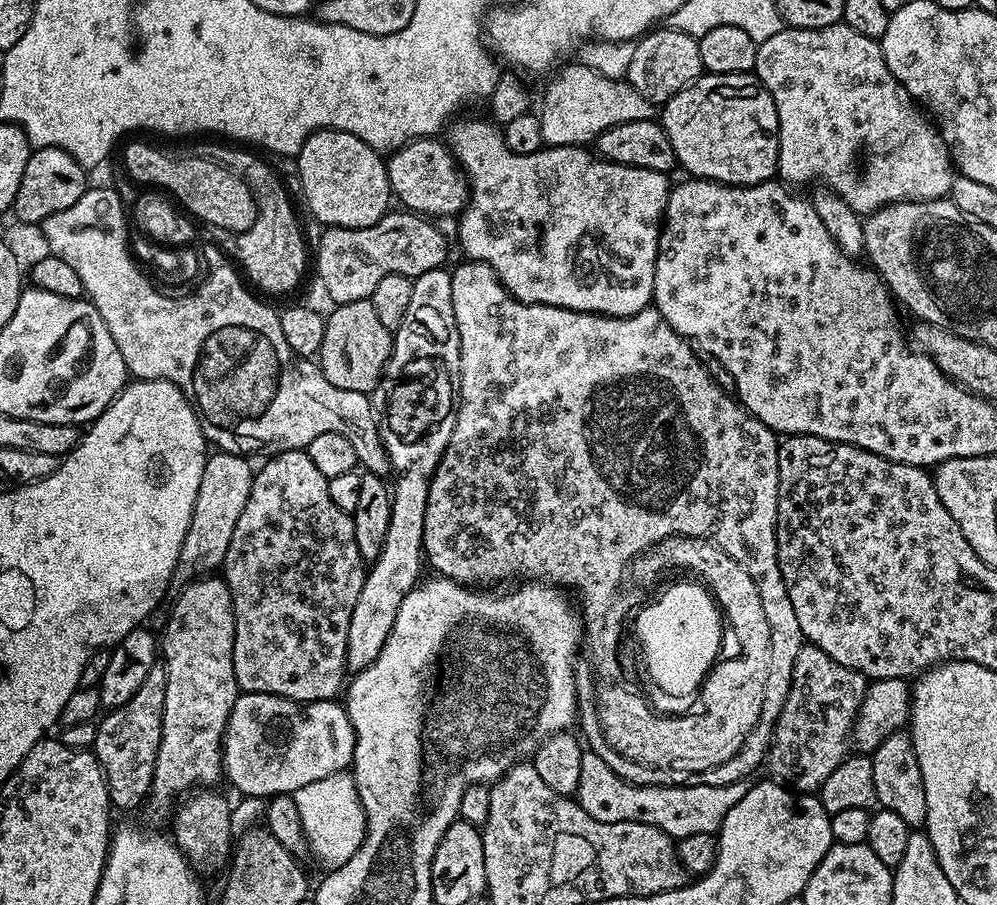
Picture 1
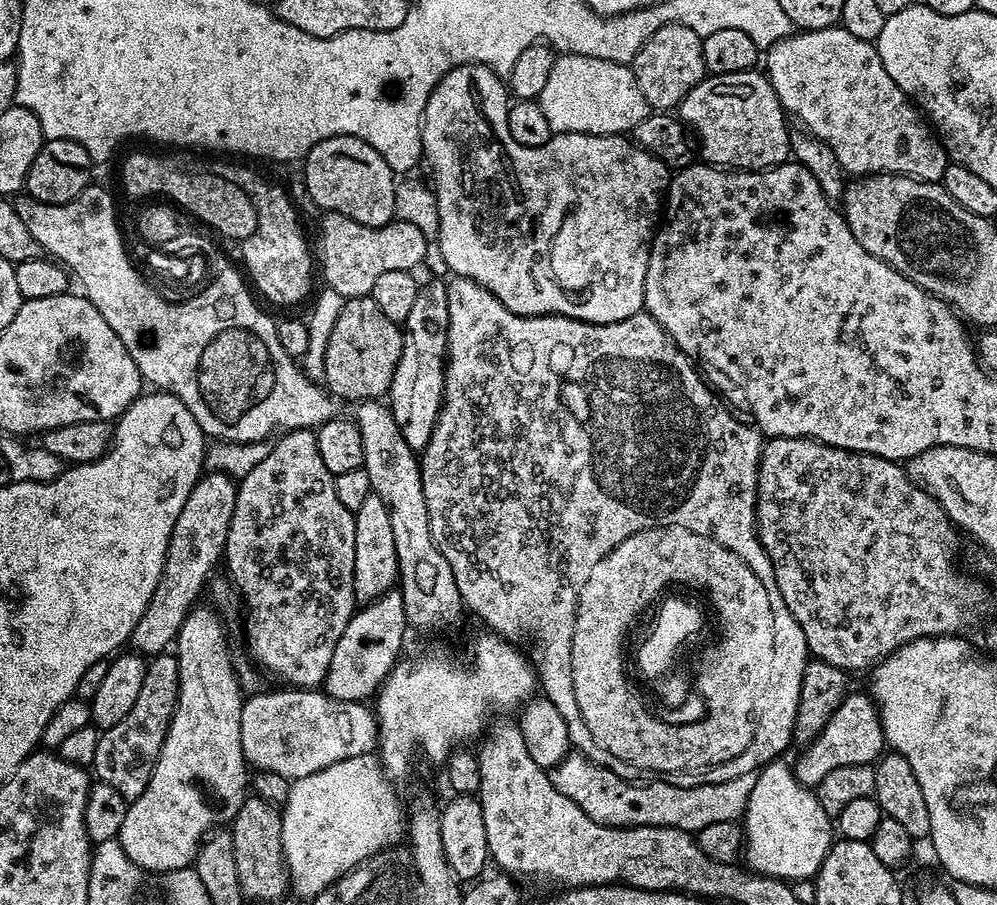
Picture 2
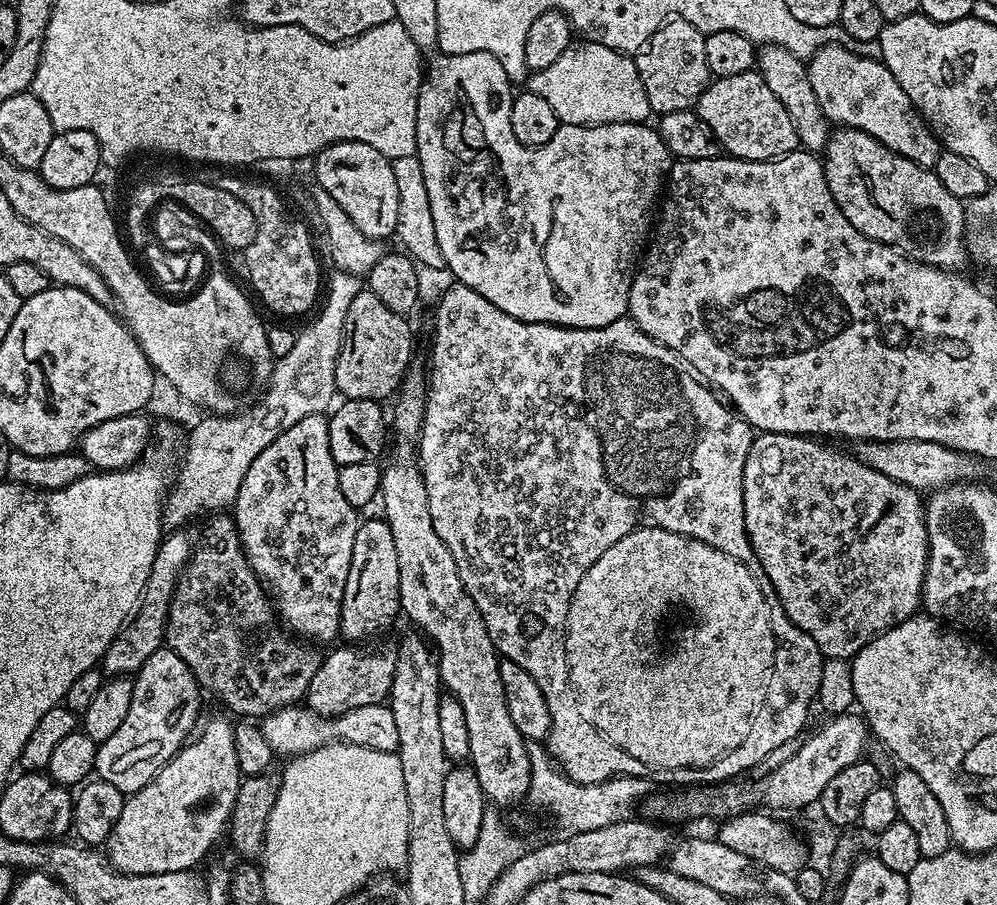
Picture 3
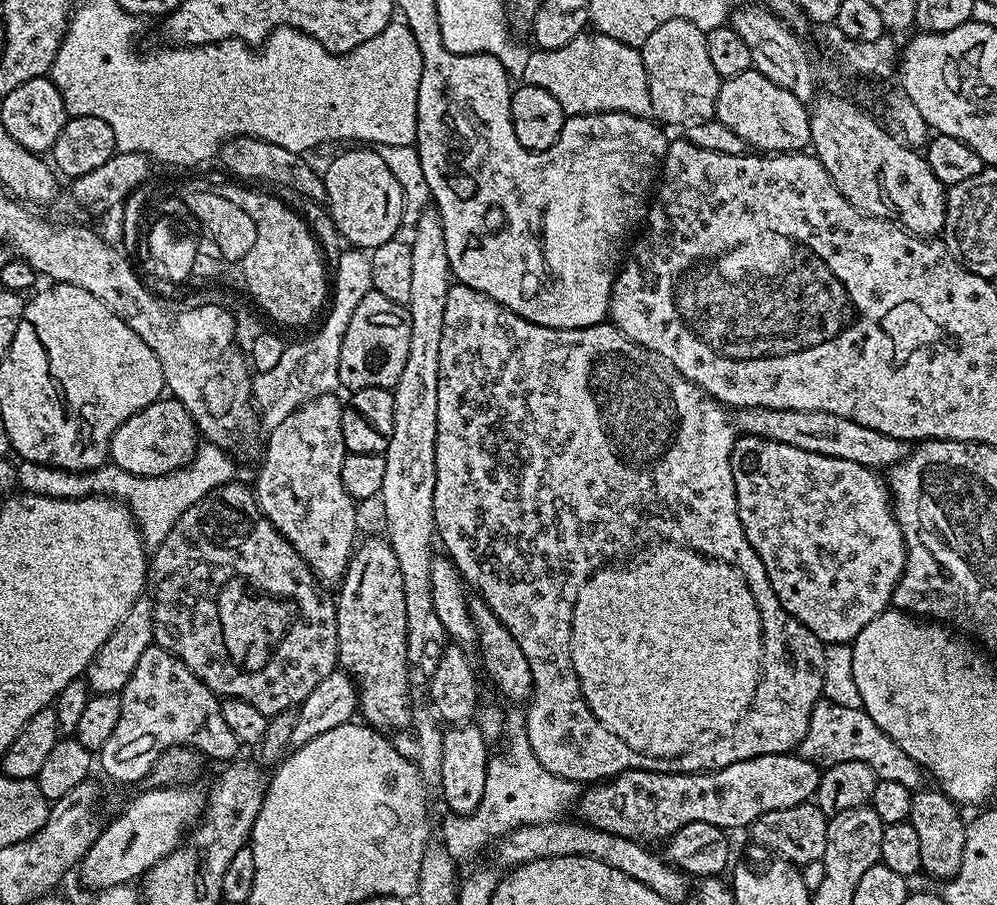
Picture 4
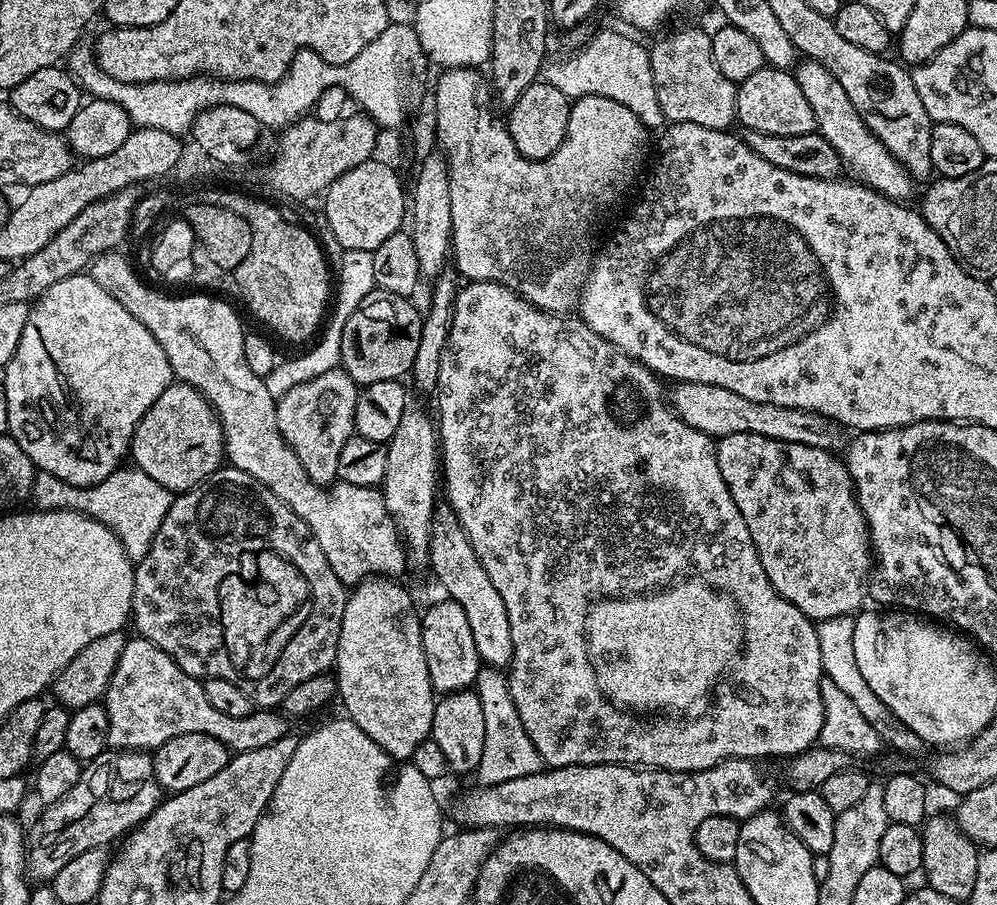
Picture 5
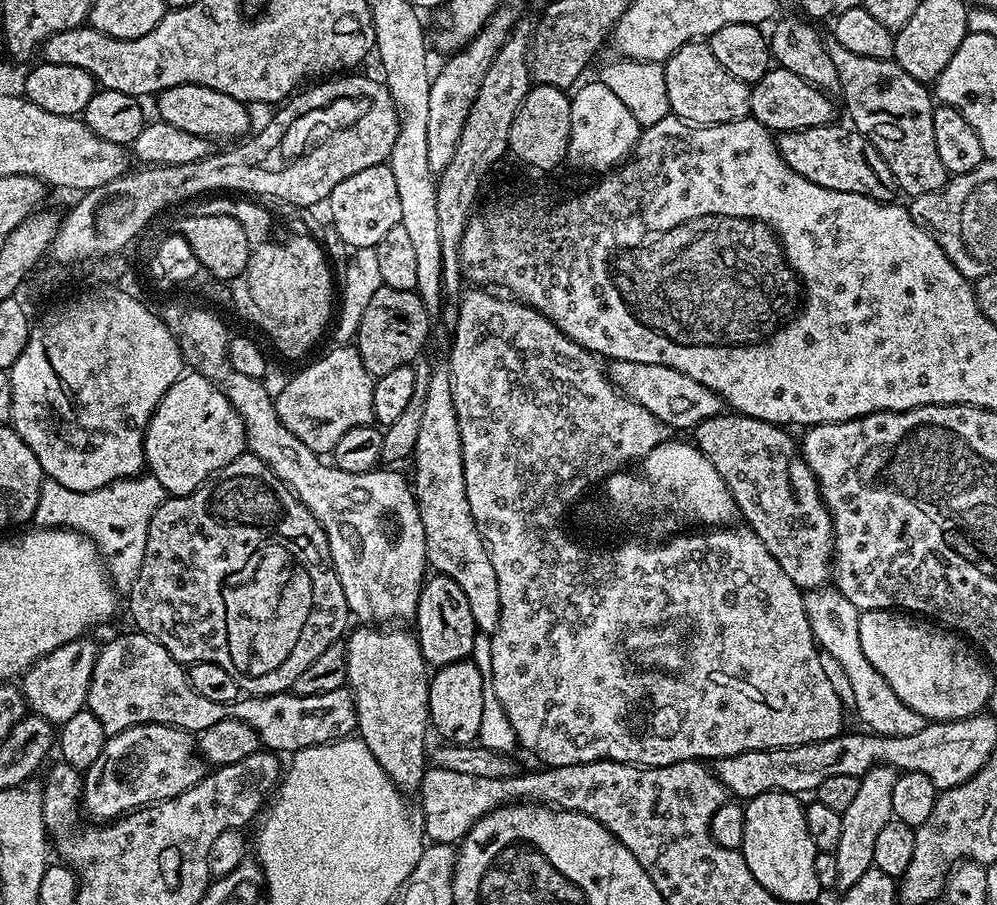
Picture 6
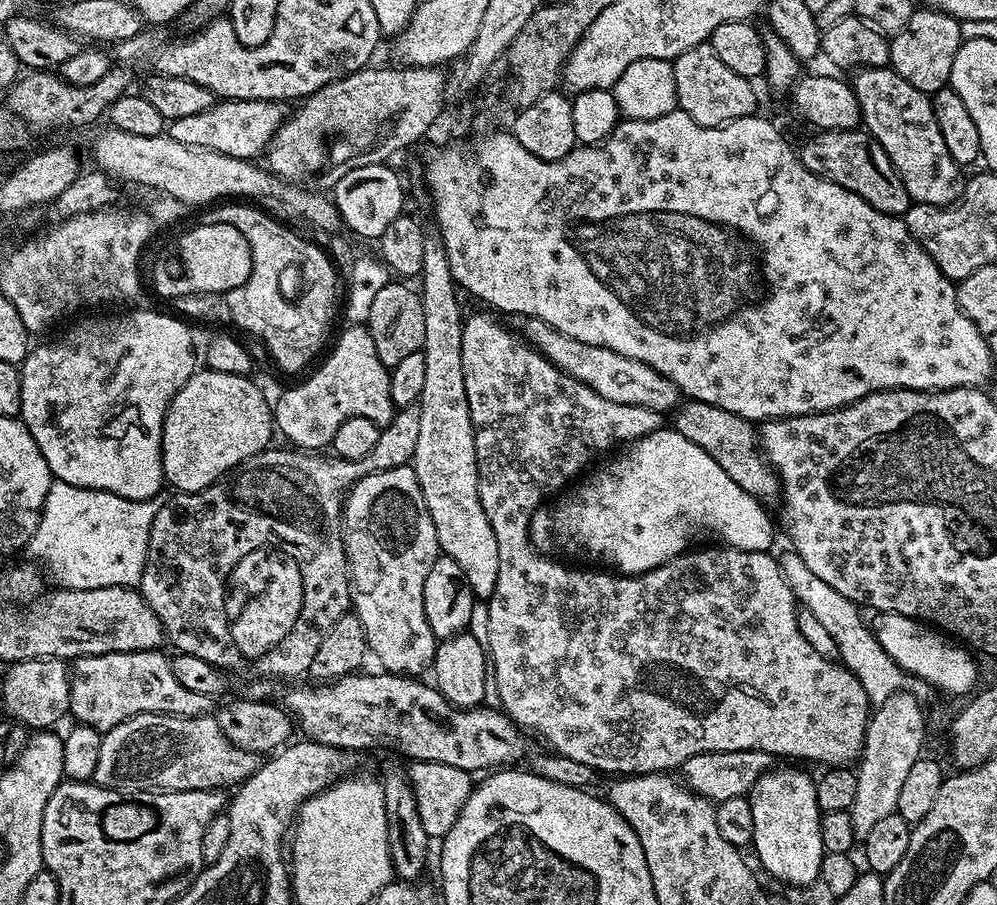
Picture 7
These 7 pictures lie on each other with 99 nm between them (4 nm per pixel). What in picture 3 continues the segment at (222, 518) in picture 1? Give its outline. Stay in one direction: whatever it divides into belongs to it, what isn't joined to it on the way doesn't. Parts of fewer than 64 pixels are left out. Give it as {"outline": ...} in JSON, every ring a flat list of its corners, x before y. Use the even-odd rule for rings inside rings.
{"outline":[[172,530,161,539,158,554,154,554,154,566,150,566,150,578,146,582,144,597,140,599,140,610,124,625,114,642,106,650,102,661,102,672,105,677,131,677,146,662,146,658,165,647,164,631,168,625,170,602,178,586,181,574,192,557,194,540,187,536,187,531]]}

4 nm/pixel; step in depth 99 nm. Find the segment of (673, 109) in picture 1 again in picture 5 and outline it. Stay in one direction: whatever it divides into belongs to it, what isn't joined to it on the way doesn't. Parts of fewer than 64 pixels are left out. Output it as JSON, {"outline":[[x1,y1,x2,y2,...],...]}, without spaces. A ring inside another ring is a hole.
{"outline":[[766,66,750,74,736,89,736,120,741,129,753,128,762,134,810,134,816,131,814,110,802,95,795,75,791,71]]}

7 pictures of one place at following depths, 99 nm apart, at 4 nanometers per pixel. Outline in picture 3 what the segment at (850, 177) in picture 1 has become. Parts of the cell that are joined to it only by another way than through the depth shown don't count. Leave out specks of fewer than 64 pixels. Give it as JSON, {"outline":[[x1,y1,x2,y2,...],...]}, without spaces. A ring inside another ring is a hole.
{"outline":[[828,44,815,52,806,67,814,98,818,98,822,114,833,125,862,130,896,155,910,158,923,168,935,169,942,145,883,62,854,54,841,44]]}

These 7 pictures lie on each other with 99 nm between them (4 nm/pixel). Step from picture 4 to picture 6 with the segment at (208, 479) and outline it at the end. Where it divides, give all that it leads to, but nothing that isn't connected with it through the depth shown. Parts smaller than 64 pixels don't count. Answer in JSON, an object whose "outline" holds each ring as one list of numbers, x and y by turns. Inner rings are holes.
{"outline":[[151,474,128,476,89,492,70,490,70,486,62,486,62,482,46,478,38,494,34,524,37,528,70,528,89,536,104,557,104,566,111,575,113,585,127,590,134,578,138,578,138,570,142,570,150,518,154,518,158,506,162,506,165,499,162,482]]}

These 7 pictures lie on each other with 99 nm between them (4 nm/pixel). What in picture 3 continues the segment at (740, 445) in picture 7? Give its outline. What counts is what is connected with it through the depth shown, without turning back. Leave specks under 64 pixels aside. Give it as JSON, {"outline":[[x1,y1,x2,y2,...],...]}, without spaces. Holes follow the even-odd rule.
{"outline":[[760,432,759,434,753,435,750,454,746,454,746,466,742,470,742,502,744,503,744,517,746,518,746,534,750,538,750,546,754,550,754,554,760,563,763,579,771,582,775,599,779,600,780,604,786,610,790,622,794,622,794,626,806,630,806,634,810,634,810,638,814,638,814,642,818,642,818,650,827,659,851,661,852,657,858,655,862,650,862,646,869,644,876,636,881,636,887,628,891,628,893,624,900,624,904,620,909,620,912,616,917,615,917,613,921,611,922,597,924,595,924,575,926,574,926,566,928,565,928,527,924,521,924,509,926,504,917,489,908,488,902,482,894,482,890,478,886,478,886,474,878,474,878,470,870,470,870,466,866,466,861,460,857,460,855,455,848,453,847,456,846,453,839,452,836,448,827,448,824,444,827,443,817,442,815,439,806,436,791,436,785,432]]}

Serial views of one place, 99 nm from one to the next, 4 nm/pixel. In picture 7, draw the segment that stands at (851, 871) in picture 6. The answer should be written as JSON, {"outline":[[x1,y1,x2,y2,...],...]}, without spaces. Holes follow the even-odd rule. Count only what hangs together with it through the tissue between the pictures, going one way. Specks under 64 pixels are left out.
{"outline":[[901,690,887,698,871,713,866,726,864,749,854,771,858,778,858,790,854,806,850,809,857,841,863,842,866,834,882,818,886,818,898,806,898,794,906,783,906,777,914,767,914,762,922,759,926,733,926,708,909,690]]}

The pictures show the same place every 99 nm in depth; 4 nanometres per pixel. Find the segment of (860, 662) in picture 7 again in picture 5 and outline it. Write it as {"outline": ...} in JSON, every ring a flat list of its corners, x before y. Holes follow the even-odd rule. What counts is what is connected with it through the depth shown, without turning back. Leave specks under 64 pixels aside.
{"outline":[[839,616,838,618,819,621,816,624,818,650,821,655,824,674,832,678,837,686,854,701,863,717,874,726,888,748,890,746,904,754,916,754,921,749,923,750,923,740,894,718,892,711,874,694,874,690,870,689,866,680,862,678,854,655,854,624,855,619,852,616]]}

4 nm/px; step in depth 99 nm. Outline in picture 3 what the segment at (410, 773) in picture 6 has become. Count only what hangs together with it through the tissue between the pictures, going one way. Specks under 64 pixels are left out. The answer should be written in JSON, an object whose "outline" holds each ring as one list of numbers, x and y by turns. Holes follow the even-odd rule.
{"outline":[[383,518,377,520,368,520,359,525,356,529,356,537,354,538,354,554,350,558,350,574,346,574,346,590,342,594,342,610,340,611,340,630,339,635,345,636,348,642,364,642,360,640,368,640,371,636,376,636,379,632,384,632,392,623,395,622,396,616,400,612,400,575,398,574,398,550,394,547,394,534,390,530,388,521]]}

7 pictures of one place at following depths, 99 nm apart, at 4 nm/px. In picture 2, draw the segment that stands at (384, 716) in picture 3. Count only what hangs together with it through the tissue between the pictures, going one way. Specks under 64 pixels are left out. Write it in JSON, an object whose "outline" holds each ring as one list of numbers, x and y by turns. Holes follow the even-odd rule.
{"outline":[[291,686,283,690,257,691,242,706,242,750,256,772,278,774,289,782,301,780,334,762,367,756,377,747,376,714,367,703,335,700,323,690]]}

